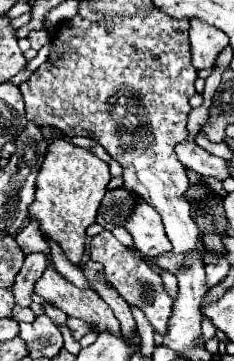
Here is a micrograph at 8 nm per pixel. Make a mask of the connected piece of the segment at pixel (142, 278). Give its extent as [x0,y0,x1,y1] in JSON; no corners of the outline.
[90,230,172,336]

